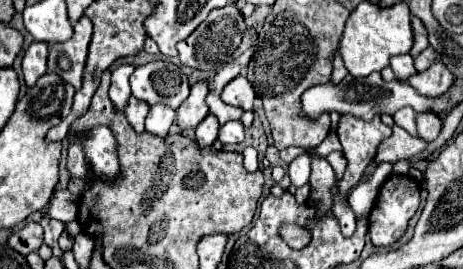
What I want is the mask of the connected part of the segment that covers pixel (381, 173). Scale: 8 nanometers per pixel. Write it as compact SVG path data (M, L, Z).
M381 163L381 165L377 165L377 169L375 169L375 173L371 175L371 179L357 183L357 187L349 191L347 201L349 201L349 207L353 209L353 213L355 213L357 217L369 215L369 211L371 211L375 199L377 199L377 193L379 193L379 189L381 189L381 185L383 185L383 181L391 175L391 169L393 169L391 163Z

